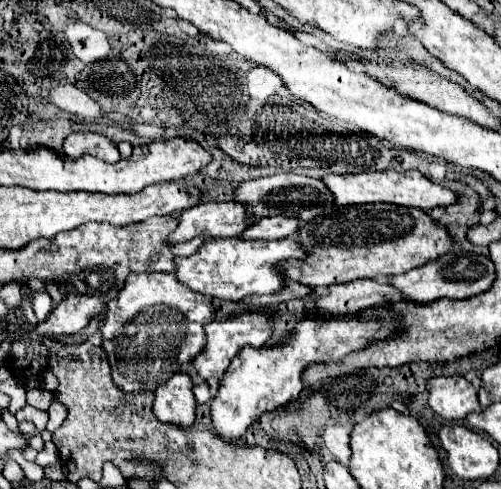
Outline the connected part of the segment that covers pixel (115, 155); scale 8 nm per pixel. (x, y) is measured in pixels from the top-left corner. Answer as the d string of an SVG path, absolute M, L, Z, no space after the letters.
M78 131L70 133L64 141L64 155L68 159L78 159L80 155L94 155L106 163L118 163L120 161L120 151L116 145L100 133L90 133L90 131Z

